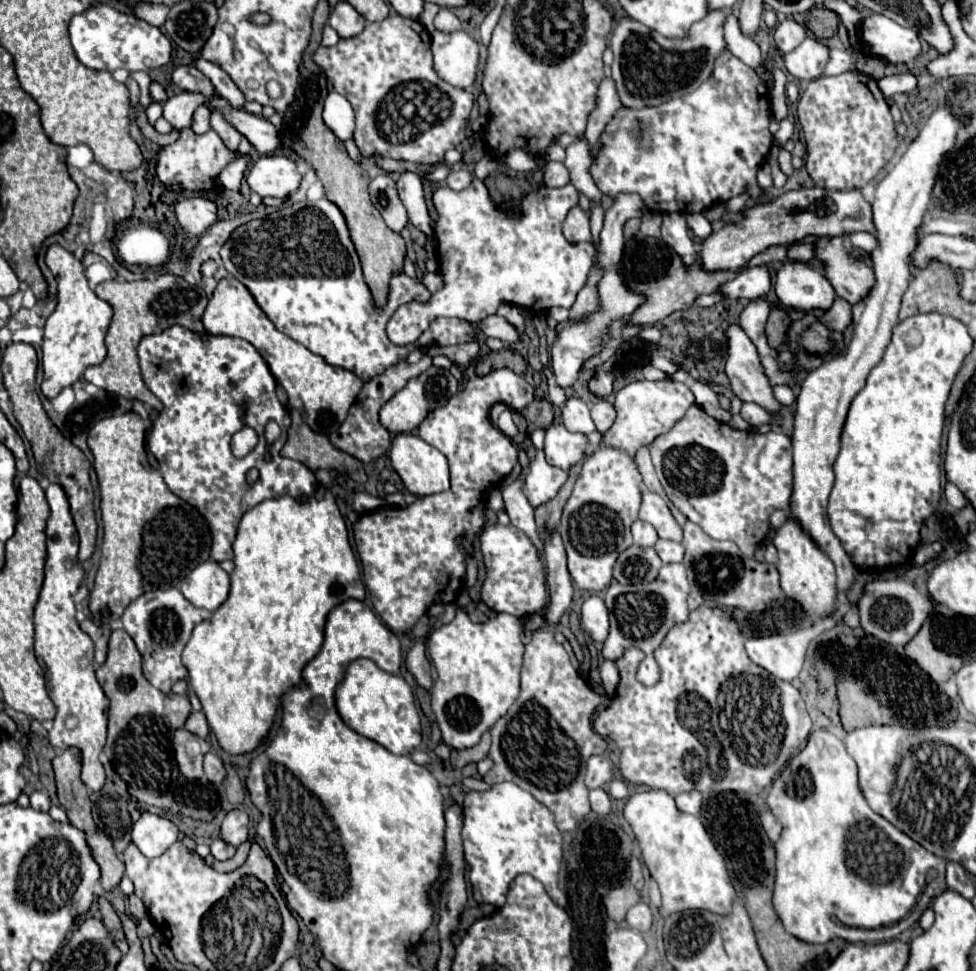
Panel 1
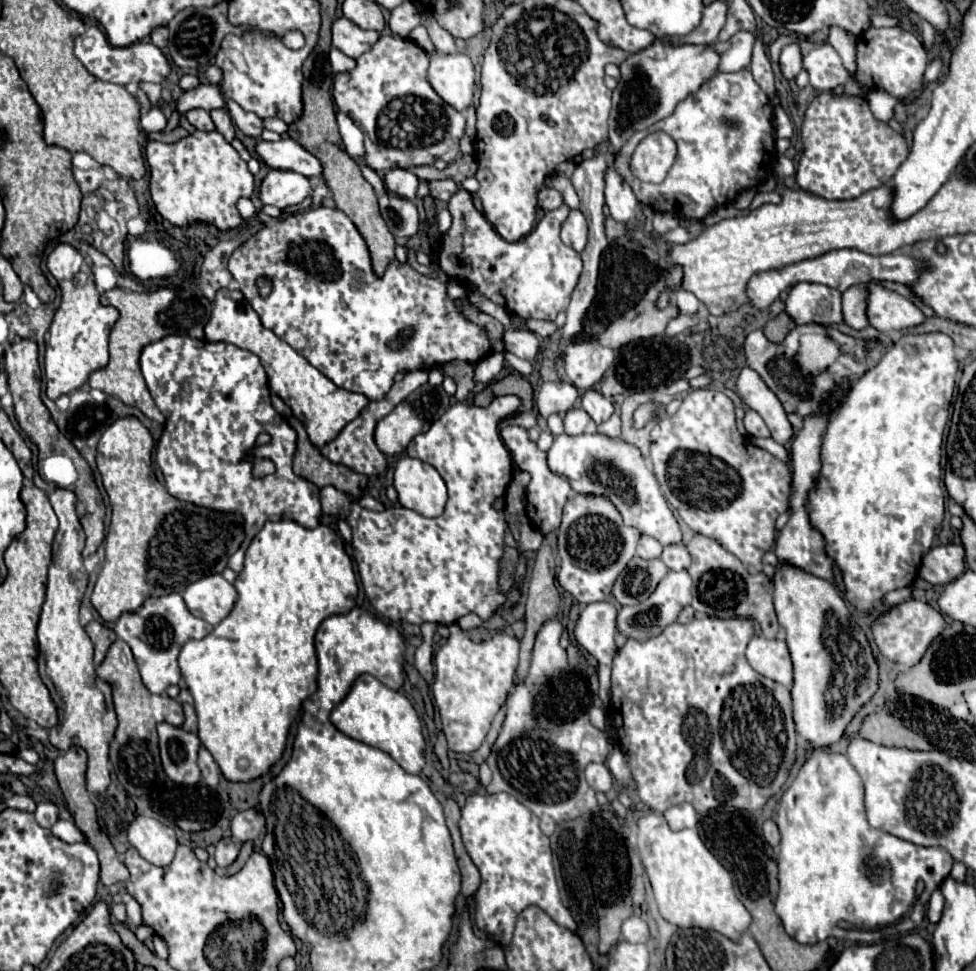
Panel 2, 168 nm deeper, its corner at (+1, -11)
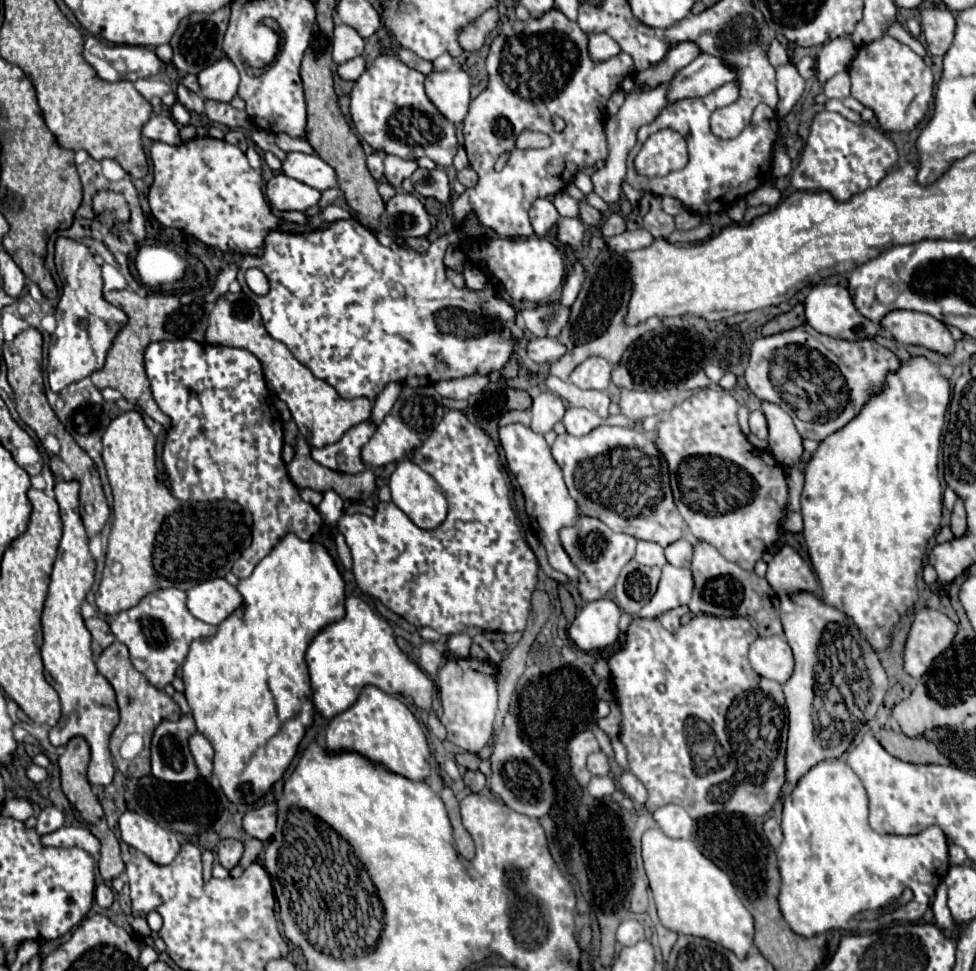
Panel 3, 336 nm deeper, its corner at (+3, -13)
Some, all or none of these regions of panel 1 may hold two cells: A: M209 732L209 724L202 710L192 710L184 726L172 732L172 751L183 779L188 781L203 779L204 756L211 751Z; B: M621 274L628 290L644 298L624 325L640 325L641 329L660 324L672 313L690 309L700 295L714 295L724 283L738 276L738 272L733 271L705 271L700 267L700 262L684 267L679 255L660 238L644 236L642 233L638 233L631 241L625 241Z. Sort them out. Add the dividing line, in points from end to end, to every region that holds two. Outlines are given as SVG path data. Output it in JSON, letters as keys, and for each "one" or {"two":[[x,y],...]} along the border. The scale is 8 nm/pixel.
{"A":{"two":[[184,725],[190,732],[207,739]]},"B":"one"}

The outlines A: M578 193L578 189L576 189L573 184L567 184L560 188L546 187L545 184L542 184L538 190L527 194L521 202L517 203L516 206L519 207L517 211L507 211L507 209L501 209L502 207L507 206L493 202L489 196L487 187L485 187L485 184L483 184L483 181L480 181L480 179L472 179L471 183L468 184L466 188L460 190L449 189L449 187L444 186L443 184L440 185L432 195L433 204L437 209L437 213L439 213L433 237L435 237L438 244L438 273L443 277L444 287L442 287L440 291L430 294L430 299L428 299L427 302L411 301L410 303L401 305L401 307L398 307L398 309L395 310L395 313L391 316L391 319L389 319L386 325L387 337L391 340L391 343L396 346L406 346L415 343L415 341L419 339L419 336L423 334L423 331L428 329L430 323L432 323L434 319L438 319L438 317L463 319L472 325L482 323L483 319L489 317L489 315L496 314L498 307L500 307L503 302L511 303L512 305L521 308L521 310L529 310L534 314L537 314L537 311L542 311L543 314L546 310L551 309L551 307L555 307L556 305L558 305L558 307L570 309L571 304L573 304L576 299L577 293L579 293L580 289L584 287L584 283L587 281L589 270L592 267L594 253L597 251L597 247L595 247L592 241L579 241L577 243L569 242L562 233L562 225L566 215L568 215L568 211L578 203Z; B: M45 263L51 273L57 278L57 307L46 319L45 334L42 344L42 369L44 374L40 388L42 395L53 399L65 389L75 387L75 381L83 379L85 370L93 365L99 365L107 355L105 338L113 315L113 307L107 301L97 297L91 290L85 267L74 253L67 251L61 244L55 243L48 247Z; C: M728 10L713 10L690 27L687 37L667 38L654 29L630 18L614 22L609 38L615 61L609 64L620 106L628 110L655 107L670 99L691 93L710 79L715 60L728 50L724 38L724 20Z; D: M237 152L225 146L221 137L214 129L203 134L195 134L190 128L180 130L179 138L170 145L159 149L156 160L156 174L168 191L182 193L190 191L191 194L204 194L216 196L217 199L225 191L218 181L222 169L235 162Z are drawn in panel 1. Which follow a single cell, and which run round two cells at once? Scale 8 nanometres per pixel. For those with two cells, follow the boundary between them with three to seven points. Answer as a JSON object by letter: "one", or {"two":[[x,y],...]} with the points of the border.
{"A":"one","B":"one","C":"one","D":"one"}

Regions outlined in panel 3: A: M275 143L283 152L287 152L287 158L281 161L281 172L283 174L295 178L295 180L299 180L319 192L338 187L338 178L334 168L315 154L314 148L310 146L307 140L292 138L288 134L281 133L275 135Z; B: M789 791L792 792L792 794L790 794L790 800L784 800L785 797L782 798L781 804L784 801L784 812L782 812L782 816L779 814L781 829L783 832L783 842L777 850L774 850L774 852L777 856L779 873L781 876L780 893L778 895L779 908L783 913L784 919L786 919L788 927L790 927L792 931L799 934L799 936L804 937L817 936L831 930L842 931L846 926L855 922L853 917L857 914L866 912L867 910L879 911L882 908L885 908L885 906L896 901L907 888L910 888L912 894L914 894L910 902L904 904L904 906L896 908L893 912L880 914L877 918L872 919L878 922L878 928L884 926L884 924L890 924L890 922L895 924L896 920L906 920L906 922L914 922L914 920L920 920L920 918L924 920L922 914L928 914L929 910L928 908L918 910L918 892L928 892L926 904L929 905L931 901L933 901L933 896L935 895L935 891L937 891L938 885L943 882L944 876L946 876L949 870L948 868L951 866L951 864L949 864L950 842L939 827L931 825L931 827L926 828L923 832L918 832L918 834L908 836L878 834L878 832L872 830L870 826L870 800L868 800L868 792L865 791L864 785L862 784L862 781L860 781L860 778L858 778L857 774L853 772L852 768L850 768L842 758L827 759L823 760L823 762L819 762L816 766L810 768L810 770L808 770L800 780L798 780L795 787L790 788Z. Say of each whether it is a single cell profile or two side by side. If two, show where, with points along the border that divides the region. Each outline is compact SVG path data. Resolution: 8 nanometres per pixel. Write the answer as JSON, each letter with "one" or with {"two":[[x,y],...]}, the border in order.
{"A":{"two":[[287,153],[290,151],[301,151],[314,154]]},"B":"one"}

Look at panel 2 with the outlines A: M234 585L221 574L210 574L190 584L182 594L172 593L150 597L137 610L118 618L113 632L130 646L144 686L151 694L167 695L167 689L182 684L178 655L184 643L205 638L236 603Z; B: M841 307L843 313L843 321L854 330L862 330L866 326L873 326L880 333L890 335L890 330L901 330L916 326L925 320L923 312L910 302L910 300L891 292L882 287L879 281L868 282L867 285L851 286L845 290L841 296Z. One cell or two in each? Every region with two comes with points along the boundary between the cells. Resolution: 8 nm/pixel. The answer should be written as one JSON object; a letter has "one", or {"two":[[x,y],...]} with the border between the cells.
{"A":{"two":[[182,594],[183,602],[194,615],[215,626]]},"B":{"two":[[866,285],[865,316],[869,324]]}}

